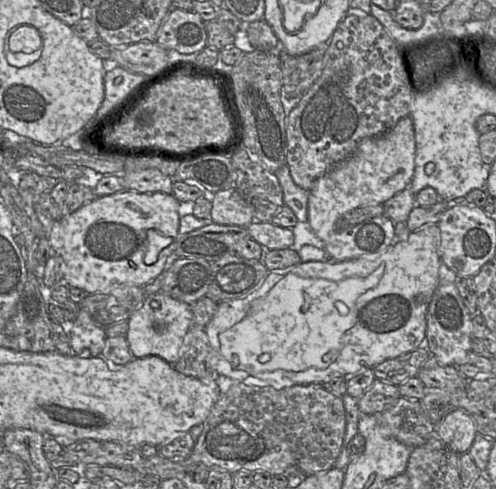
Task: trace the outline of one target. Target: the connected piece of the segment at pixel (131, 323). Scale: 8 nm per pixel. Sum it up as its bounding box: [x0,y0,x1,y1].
[126,292,192,366]

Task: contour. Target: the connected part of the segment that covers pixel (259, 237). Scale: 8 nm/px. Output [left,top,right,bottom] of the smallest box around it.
[244,220,294,251]

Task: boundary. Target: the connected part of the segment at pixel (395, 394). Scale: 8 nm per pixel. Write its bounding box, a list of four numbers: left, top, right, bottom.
[358,379,399,415]

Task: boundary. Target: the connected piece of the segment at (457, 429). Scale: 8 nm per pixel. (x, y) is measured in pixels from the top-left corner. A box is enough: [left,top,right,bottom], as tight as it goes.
[435,409,477,455]

